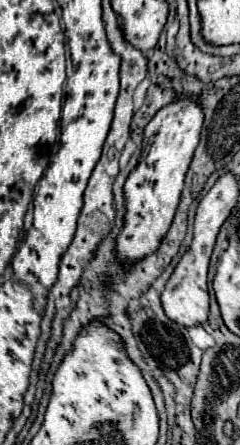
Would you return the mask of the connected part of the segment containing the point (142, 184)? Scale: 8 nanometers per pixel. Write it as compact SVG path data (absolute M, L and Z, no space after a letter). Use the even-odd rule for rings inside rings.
M185 98L161 108L153 116L153 120L145 126L141 160L135 166L135 170L131 170L123 186L127 212L113 246L115 260L121 266L123 274L129 272L129 266L133 266L133 262L153 254L153 250L161 246L163 236L169 232L183 190L183 178L189 168L193 150L199 142L201 124L203 124L203 112L199 104Z

